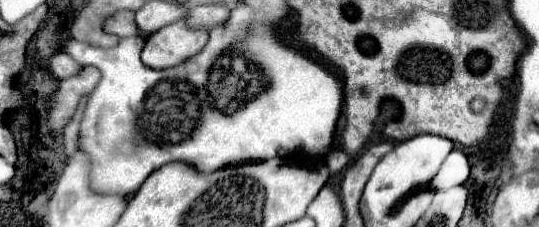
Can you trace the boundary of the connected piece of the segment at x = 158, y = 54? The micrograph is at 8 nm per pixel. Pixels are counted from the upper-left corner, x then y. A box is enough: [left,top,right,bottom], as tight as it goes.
[141,20,209,70]

